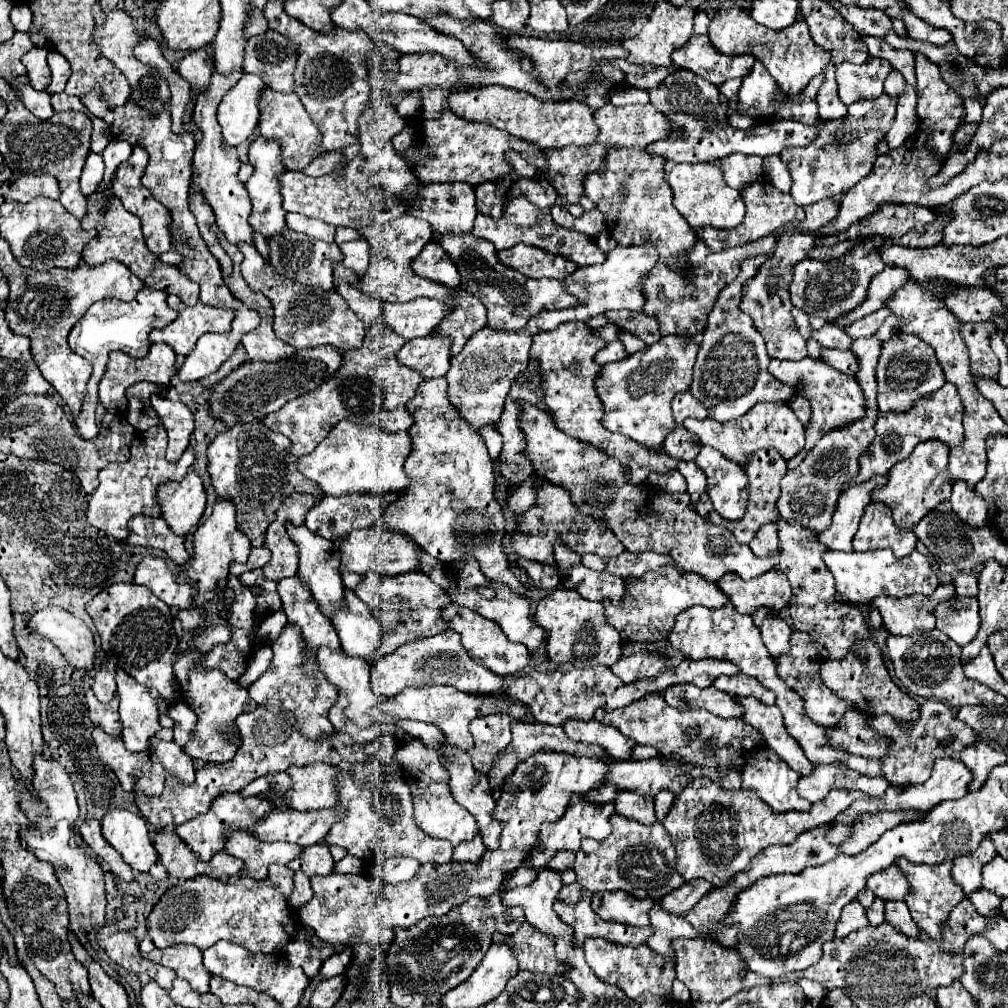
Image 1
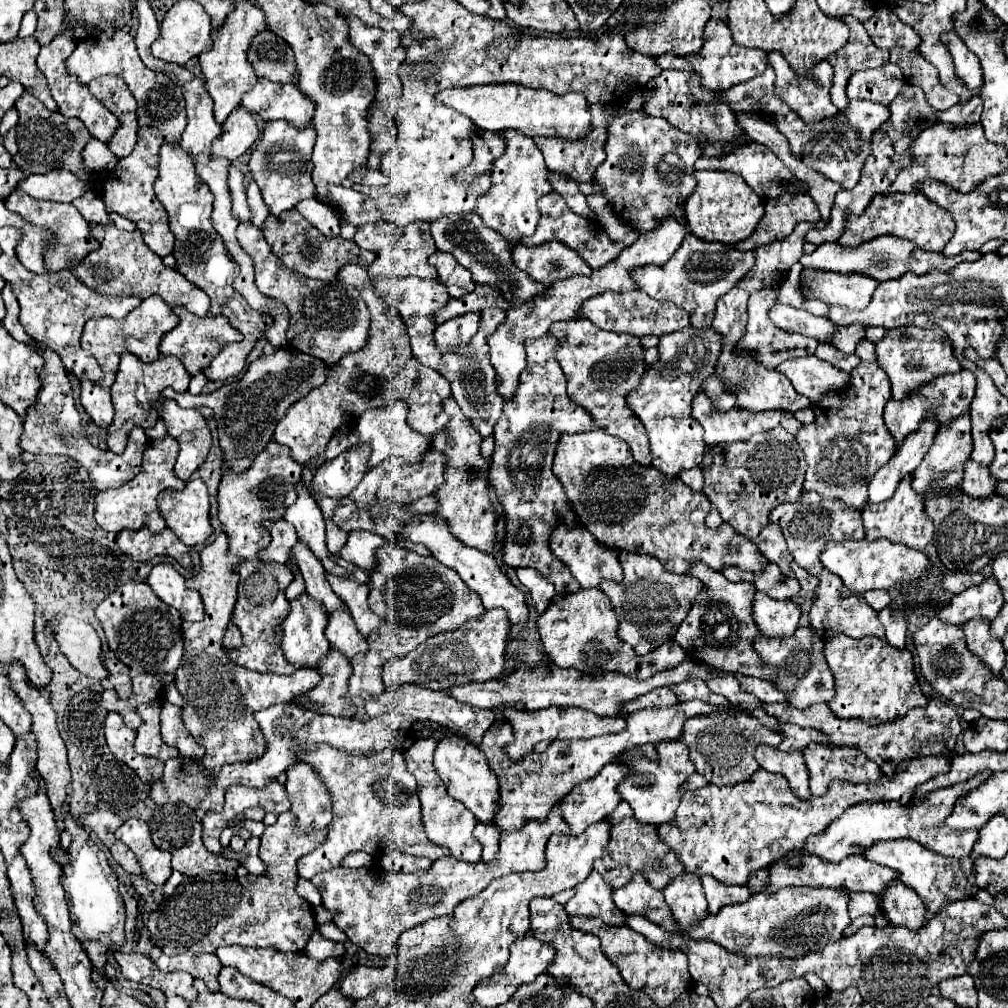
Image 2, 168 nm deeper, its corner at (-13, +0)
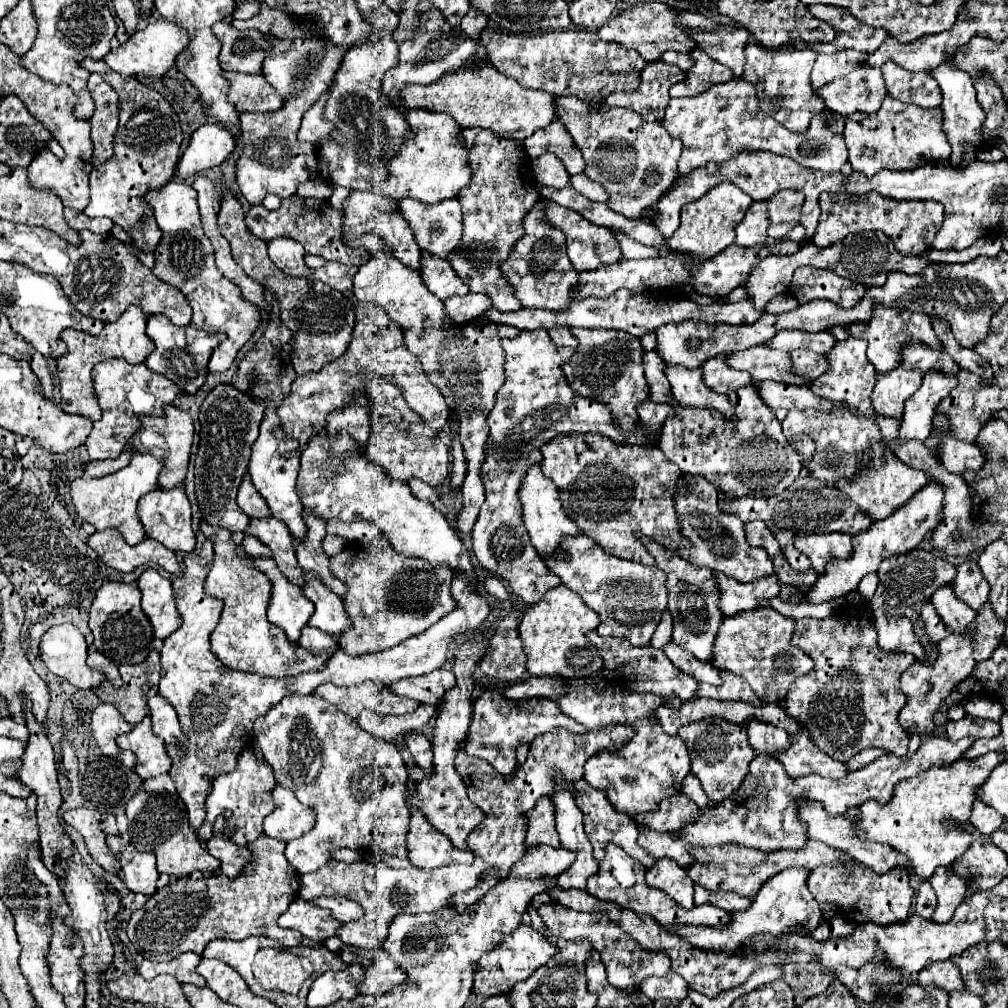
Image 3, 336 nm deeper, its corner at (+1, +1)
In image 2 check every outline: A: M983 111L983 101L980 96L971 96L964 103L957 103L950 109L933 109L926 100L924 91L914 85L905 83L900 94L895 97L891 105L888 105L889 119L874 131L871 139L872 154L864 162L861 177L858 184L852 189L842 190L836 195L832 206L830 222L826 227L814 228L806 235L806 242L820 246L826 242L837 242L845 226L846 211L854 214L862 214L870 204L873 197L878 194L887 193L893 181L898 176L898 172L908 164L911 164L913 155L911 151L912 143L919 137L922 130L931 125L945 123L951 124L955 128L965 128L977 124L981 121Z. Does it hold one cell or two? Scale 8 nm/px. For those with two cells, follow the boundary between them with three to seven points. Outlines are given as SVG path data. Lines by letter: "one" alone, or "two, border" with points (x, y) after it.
A: one

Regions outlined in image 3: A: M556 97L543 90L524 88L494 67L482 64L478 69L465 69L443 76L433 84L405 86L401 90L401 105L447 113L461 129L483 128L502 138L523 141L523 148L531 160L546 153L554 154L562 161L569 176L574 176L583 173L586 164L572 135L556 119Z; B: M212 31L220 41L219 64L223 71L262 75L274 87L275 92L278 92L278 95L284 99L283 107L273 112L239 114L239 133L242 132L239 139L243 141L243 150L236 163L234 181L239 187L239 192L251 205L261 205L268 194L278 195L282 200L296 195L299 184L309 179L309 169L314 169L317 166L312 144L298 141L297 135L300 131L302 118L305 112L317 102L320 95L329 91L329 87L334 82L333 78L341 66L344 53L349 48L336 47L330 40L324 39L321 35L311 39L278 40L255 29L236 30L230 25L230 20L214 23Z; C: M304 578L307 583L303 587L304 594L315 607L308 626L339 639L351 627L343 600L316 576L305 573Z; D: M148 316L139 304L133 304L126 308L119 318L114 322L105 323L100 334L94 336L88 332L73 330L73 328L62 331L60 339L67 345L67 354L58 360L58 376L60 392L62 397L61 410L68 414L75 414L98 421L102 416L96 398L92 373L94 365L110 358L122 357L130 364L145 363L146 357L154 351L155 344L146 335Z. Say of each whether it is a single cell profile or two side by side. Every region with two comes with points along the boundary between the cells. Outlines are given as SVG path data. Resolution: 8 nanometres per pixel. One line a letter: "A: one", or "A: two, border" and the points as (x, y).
A: two, border (555, 117), (550, 123), (535, 130), (522, 140)
B: two, border (267, 35), (270, 40), (270, 46), (265, 51), (261, 63), (261, 74)
C: one
D: one

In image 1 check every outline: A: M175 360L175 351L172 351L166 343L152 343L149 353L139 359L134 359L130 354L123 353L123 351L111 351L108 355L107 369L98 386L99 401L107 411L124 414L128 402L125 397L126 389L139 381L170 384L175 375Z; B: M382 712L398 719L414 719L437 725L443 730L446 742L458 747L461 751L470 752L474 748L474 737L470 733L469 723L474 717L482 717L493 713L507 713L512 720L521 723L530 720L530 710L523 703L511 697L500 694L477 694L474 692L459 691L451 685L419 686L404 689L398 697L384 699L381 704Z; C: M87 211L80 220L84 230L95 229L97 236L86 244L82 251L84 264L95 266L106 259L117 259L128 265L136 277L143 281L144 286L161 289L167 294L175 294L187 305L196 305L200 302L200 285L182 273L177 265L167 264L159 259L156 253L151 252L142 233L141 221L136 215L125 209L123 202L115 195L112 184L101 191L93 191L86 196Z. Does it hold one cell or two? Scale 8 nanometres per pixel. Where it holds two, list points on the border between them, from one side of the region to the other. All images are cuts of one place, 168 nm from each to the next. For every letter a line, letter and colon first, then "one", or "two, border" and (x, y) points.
A: one
B: one
C: one

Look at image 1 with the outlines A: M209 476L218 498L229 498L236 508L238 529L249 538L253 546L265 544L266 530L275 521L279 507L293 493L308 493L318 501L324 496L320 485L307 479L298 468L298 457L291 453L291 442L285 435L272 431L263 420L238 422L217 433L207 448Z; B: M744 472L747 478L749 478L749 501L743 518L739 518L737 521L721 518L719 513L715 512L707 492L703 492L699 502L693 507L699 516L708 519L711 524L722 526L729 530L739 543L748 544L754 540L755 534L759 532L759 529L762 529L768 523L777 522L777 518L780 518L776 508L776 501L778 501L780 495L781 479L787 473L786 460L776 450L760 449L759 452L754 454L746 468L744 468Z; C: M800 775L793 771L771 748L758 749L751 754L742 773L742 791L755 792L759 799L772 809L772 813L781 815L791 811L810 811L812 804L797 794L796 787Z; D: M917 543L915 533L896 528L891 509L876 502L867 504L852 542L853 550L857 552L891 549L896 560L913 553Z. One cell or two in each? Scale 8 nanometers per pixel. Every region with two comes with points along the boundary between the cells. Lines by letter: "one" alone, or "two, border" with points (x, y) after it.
A: one
B: one
C: one
D: one

